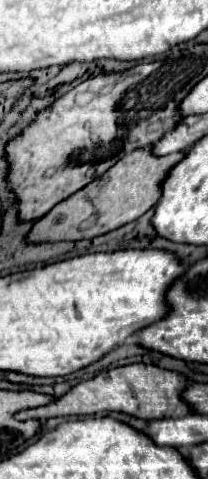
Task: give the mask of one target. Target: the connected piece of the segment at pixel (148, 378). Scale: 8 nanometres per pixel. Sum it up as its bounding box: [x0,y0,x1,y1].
[21,364,191,420]

